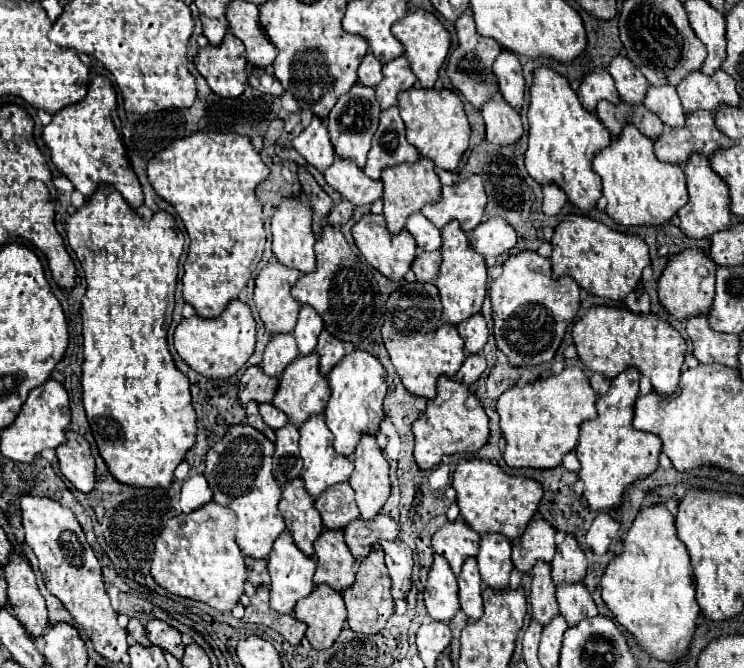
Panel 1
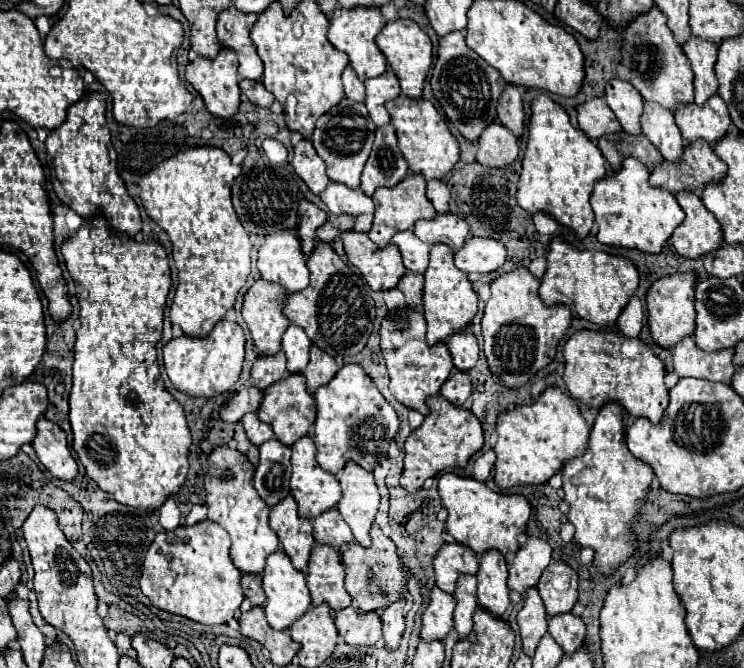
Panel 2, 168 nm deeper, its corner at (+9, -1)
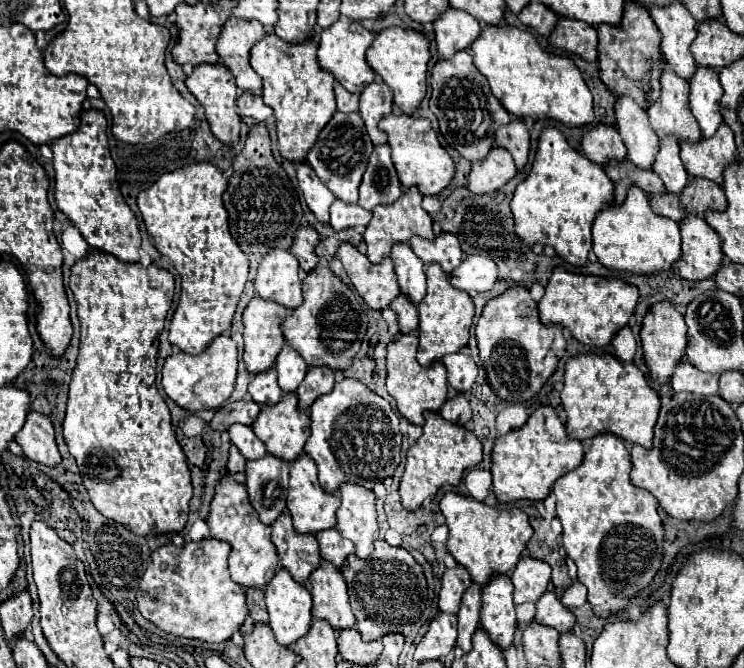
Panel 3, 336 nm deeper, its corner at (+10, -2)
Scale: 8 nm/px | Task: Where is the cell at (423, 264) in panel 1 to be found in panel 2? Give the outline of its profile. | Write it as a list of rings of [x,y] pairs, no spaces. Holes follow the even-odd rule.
[[[406,272],[404,278],[398,282],[396,286],[404,298],[406,298],[406,306],[414,308],[422,304],[422,288],[424,288],[424,276],[422,274],[414,274],[414,272]]]

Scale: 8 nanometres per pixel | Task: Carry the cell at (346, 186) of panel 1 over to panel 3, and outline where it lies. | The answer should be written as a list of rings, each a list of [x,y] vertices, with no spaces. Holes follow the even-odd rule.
[[[335,199],[331,205],[331,225],[335,231],[355,225],[367,225],[369,221],[371,221],[371,211],[359,207],[357,203],[345,203],[341,199]]]

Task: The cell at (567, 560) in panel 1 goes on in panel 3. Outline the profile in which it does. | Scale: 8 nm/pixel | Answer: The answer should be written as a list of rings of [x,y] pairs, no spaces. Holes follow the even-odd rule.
[[[549,585],[549,589],[539,597],[535,619],[537,623],[549,625],[559,633],[571,631],[575,627],[575,615],[561,603],[561,597],[555,593],[553,585]]]

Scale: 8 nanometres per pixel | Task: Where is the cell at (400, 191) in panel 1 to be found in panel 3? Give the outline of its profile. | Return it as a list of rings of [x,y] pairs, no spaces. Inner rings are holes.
[[[409,187],[403,191],[397,203],[377,205],[373,209],[373,219],[363,233],[363,239],[367,243],[367,257],[371,259],[371,263],[379,263],[383,257],[387,257],[393,243],[397,241],[409,241],[411,235],[421,235],[421,237],[433,235],[433,217],[421,207],[421,201],[423,195],[417,191],[417,187]]]

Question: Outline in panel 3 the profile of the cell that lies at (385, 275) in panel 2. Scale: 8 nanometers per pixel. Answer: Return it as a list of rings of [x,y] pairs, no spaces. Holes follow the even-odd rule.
[[[341,243],[337,255],[349,273],[351,283],[369,307],[385,309],[401,293],[393,261],[389,257],[385,257],[381,263],[371,263],[351,243]]]

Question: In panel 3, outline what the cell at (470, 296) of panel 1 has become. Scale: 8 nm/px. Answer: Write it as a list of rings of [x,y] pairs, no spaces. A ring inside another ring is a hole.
[[[431,263],[427,267],[427,293],[423,301],[419,303],[419,351],[417,361],[427,367],[433,361],[439,361],[447,353],[461,351],[469,341],[469,329],[473,325],[473,313],[475,305],[473,299],[461,291],[455,289],[449,283],[449,275],[441,269],[439,263]]]

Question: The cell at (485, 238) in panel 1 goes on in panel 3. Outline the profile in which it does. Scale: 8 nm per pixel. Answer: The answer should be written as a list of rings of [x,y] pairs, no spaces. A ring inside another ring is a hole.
[[[481,253],[467,255],[463,263],[451,273],[451,285],[467,291],[471,297],[489,291],[497,281],[497,263]]]

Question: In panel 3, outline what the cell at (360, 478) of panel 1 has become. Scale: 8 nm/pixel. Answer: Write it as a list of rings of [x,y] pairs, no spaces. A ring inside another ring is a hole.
[[[343,483],[339,487],[341,507],[337,511],[337,529],[355,543],[357,557],[369,557],[373,553],[373,541],[377,533],[375,495],[355,483]]]

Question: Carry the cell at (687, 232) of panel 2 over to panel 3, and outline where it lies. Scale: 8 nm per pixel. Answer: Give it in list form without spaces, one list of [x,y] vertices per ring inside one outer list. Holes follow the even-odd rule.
[[[687,215],[681,221],[683,253],[677,271],[689,281],[715,275],[723,261],[723,241],[699,215]]]

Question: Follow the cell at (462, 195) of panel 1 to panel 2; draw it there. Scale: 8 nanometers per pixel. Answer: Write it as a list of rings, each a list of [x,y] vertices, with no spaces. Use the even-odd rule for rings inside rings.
[[[444,214],[444,216],[436,216],[432,222],[418,222],[414,226],[414,234],[426,242],[426,244],[446,244],[452,252],[460,250],[462,244],[466,242],[468,236],[468,224],[454,216],[454,214]]]

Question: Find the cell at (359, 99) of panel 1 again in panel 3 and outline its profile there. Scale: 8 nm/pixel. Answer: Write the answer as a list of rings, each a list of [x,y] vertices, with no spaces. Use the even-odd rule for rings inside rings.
[[[335,111],[331,121],[319,131],[315,145],[307,155],[307,161],[315,169],[317,177],[331,189],[331,193],[337,199],[343,199],[347,203],[357,203],[357,189],[365,173],[371,151],[373,151],[373,143],[365,131],[365,123],[361,115],[357,111],[353,113]]]

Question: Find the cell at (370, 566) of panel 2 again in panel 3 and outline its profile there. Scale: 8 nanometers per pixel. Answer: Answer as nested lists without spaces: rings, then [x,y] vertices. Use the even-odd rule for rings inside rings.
[[[375,541],[375,551],[369,559],[349,555],[343,577],[349,587],[349,603],[355,613],[355,627],[365,641],[381,639],[387,633],[411,631],[411,625],[421,621],[427,605],[427,581],[421,565],[403,547],[391,547],[387,541]],[[367,565],[385,565],[385,571],[363,571]]]

